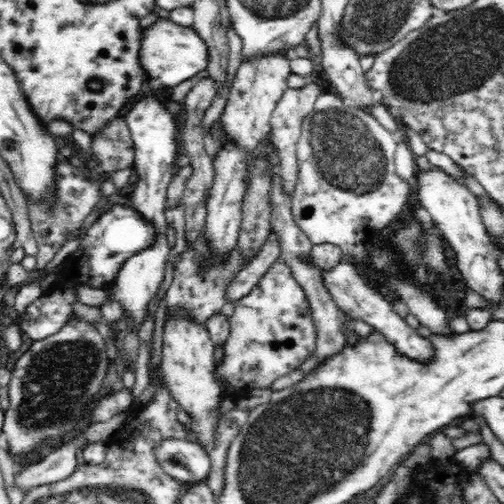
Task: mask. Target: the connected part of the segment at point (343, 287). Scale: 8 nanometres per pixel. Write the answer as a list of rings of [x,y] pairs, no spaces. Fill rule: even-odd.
[[[302,256],[302,260],[313,268],[320,269],[321,278],[324,281],[325,287],[334,299],[338,312],[340,310],[347,312],[348,316],[354,316],[355,320],[364,321],[366,324],[374,327],[384,335],[397,349],[400,354],[415,360],[416,362],[430,362],[432,356],[436,354],[436,349],[432,345],[429,337],[422,337],[416,333],[414,328],[410,328],[405,322],[405,319],[396,314],[392,309],[392,304],[378,293],[376,289],[368,286],[366,280],[355,269],[353,264],[345,264],[342,260],[333,267],[323,270],[319,264],[315,263],[315,259],[308,256]]]

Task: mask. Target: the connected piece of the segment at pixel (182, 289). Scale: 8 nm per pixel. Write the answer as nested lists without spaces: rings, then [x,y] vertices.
[[[202,228],[193,239],[189,239],[189,233],[186,234],[186,238],[188,239],[188,248],[182,252],[182,256],[178,258],[174,267],[173,280],[165,294],[166,306],[168,308],[186,307],[186,310],[190,311],[191,315],[199,320],[199,323],[206,324],[210,316],[220,314],[220,309],[226,303],[226,288],[230,286],[234,276],[247,264],[250,255],[244,256],[238,247],[230,248],[228,252],[216,252],[215,248],[207,243],[205,228]]]

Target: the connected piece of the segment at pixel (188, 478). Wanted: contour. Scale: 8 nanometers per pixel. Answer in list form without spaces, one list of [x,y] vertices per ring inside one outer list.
[[[194,440],[163,441],[158,446],[158,460],[163,470],[180,482],[204,481],[212,469],[206,447]]]

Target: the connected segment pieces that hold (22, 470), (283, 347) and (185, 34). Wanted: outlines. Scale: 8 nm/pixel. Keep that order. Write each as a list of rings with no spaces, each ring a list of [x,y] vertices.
[[[81,435],[73,436],[70,442],[52,451],[42,462],[27,464],[25,467],[16,468],[14,484],[20,490],[30,490],[32,487],[53,483],[76,471],[76,450],[87,440]]]
[[[277,261],[268,272],[256,282],[256,286],[235,302],[234,314],[229,318],[230,334],[223,344],[222,361],[214,367],[217,384],[228,384],[232,388],[267,388],[281,376],[299,368],[300,364],[312,356],[316,348],[318,332],[307,293],[292,274],[288,265]]]
[[[160,18],[150,28],[142,28],[142,38],[138,38],[138,57],[141,68],[150,79],[160,80],[163,87],[173,88],[183,80],[191,79],[207,67],[209,58],[207,46],[193,28],[182,28],[170,19]]]

